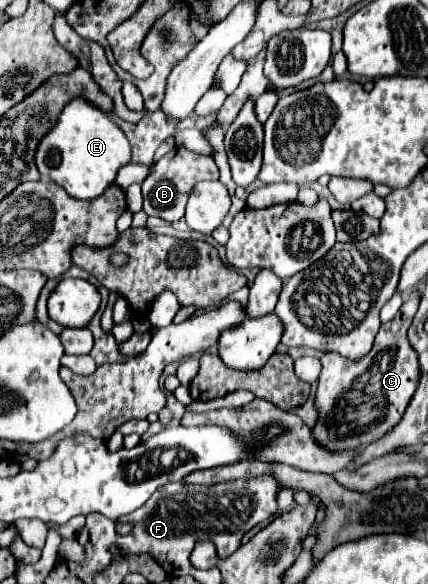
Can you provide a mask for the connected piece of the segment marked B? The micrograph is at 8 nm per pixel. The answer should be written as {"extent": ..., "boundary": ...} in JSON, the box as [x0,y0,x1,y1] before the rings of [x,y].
{"extent":[142,148,220,222],"boundary":[[[174,148],[166,156],[162,156],[158,162],[152,164],[150,174],[142,182],[142,196],[144,196],[144,212],[148,216],[164,218],[166,222],[176,222],[184,216],[184,208],[190,196],[190,190],[200,180],[218,180],[220,170],[210,156],[194,154],[186,148]]]}

